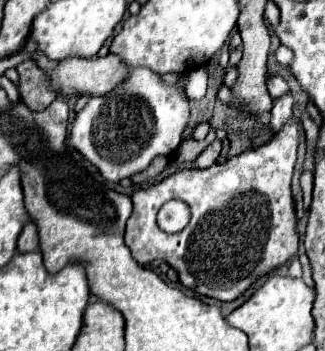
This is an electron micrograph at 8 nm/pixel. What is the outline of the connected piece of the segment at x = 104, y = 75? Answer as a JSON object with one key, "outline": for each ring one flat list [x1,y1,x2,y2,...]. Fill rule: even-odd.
{"outline":[[113,53,91,59,73,57,47,73,53,87,65,95,105,95,121,85,127,75,129,67]]}

